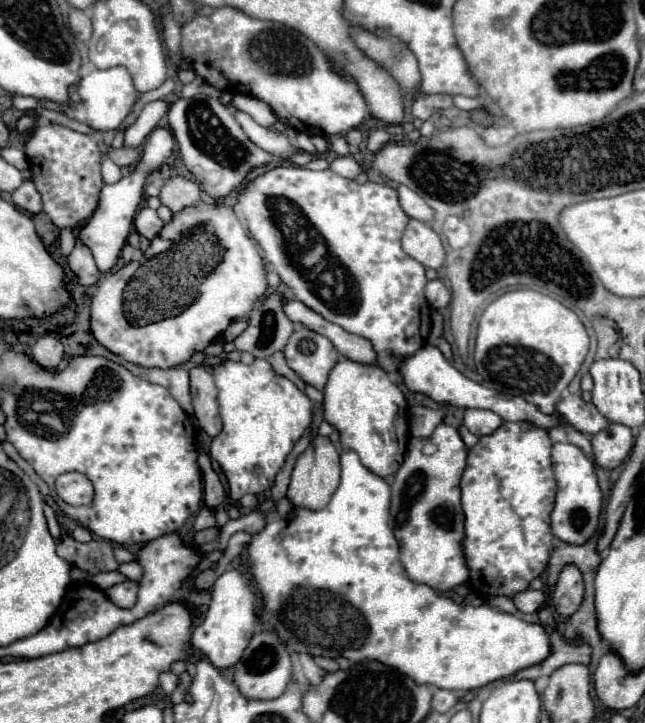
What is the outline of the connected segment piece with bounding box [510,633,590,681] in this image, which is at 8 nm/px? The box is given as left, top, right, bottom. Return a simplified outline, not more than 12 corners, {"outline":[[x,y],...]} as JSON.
{"outline":[[552,635],[552,653],[510,679],[538,679],[566,663],[590,663],[588,645],[568,645]]}

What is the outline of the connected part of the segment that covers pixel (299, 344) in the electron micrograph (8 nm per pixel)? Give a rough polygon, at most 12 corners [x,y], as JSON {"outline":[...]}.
{"outline":[[306,327],[284,355],[298,377],[324,389],[340,353]]}

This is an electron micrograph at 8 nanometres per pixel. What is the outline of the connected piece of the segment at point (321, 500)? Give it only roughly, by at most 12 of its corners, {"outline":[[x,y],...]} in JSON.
{"outline":[[318,435],[296,459],[286,497],[318,511],[340,481],[340,453]]}

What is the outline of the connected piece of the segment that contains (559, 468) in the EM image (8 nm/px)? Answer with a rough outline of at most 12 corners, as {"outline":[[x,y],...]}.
{"outline":[[572,443],[552,447],[552,533],[584,545],[602,509],[596,467]]}

